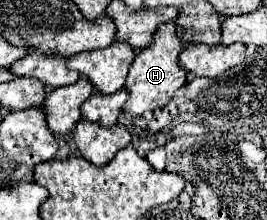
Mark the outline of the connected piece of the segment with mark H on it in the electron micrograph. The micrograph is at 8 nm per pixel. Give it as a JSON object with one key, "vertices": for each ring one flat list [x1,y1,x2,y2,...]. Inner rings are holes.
{"vertices":[[162,23,154,33,152,43,144,51,140,51,130,65,130,73,124,83,124,87,128,89,128,101,122,107,122,111,126,115,140,117,146,111,164,107,172,99,174,91,178,91,186,83,186,71,182,67,178,67,180,49,182,49,182,43,180,43,180,39,176,39,174,23]]}

